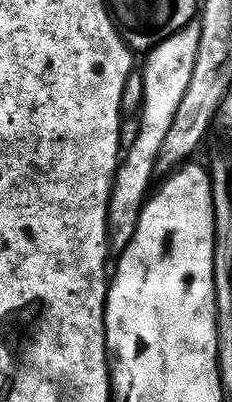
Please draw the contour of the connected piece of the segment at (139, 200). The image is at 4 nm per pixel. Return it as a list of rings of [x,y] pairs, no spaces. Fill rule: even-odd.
[[[201,22],[189,23],[145,56],[146,67],[142,71],[144,91],[140,110],[142,120],[138,123],[138,136],[135,137],[134,144],[125,148],[119,162],[108,211],[110,241],[115,252],[122,252],[136,237],[140,213],[152,191],[150,182],[154,179],[154,170],[160,167],[160,149],[168,138],[168,129],[172,129],[172,121],[176,121],[176,109],[180,109],[180,101],[184,101],[184,93],[188,93],[188,85],[192,85],[200,37]]]

